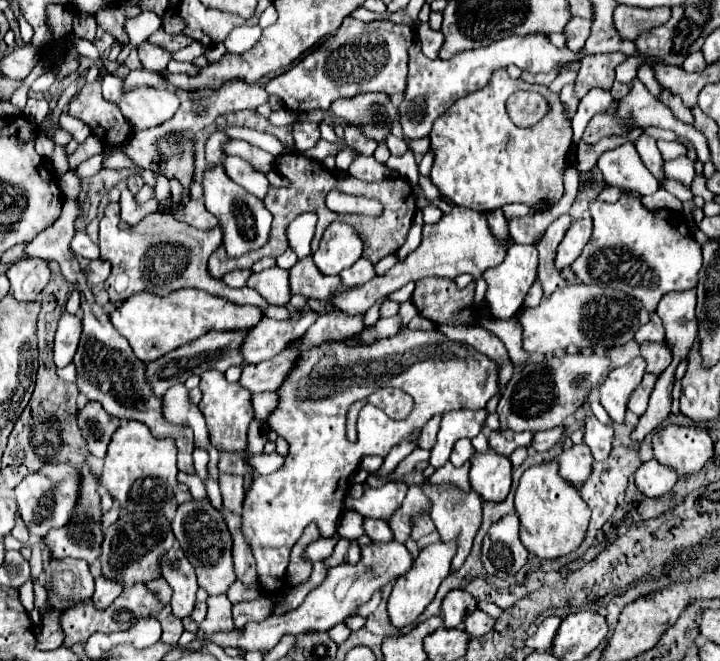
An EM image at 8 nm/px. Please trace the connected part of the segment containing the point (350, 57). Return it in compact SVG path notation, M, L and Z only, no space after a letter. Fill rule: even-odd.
M348 16L346 22L342 22L342 26L338 28L338 32L326 42L326 46L314 48L290 70L270 80L266 84L266 92L282 98L286 108L292 112L308 112L314 108L326 110L338 98L352 98L364 92L384 92L388 96L396 92L404 92L406 76L408 76L408 48L412 46L414 38L416 38L414 28L410 28L408 24L394 24L390 20L376 20L364 24Z

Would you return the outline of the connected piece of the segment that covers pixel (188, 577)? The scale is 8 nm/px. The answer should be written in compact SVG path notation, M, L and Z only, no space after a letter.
M172 548L162 560L162 576L172 586L172 612L178 618L190 616L196 602L196 574L194 566L188 562L180 548Z

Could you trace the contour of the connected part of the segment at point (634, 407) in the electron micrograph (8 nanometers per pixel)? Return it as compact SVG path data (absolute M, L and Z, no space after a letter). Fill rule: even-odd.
M644 374L640 386L632 392L630 400L628 400L628 410L642 416L646 412L646 406L648 406L648 398L650 398L650 392L654 388L658 378L654 378L654 374Z

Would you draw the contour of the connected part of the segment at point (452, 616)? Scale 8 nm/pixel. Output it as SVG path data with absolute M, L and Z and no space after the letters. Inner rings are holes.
M452 590L442 600L442 616L444 616L444 628L456 628L466 614L472 614L476 608L476 600L470 598L464 590Z

